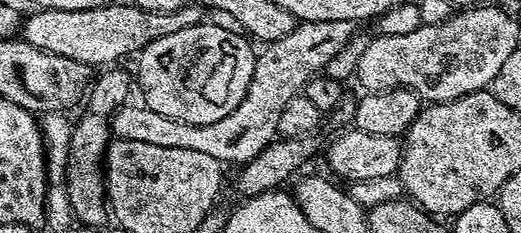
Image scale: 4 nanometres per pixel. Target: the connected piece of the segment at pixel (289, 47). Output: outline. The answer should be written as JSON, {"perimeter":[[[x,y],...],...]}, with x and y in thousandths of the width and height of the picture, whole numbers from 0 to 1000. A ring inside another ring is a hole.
{"perimeter":[[[676,86],[605,103],[578,94],[541,172],[522,176],[511,202],[516,210],[493,240],[486,365],[478,373],[468,438],[426,532],[401,532],[395,549],[378,549],[370,532],[313,506],[313,489],[298,489],[298,472],[276,455],[242,455],[215,485],[215,579],[248,601],[250,622],[288,618],[370,644],[413,678],[432,712],[480,704],[507,635],[534,597],[543,481],[551,472],[559,421],[580,408],[589,352],[622,313],[635,249],[643,249],[643,232],[651,232],[651,215],[658,215],[658,197],[679,167],[678,120],[681,103]]]}

